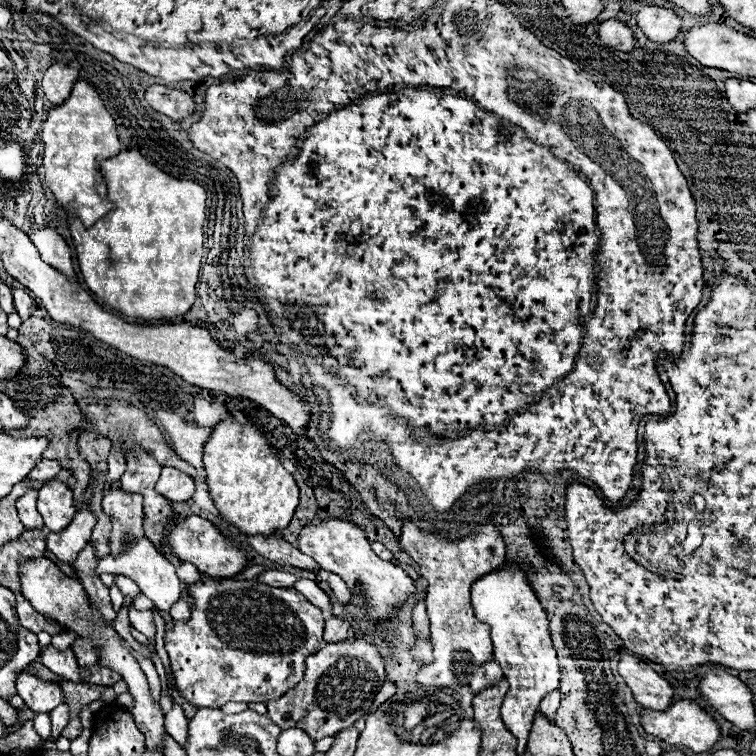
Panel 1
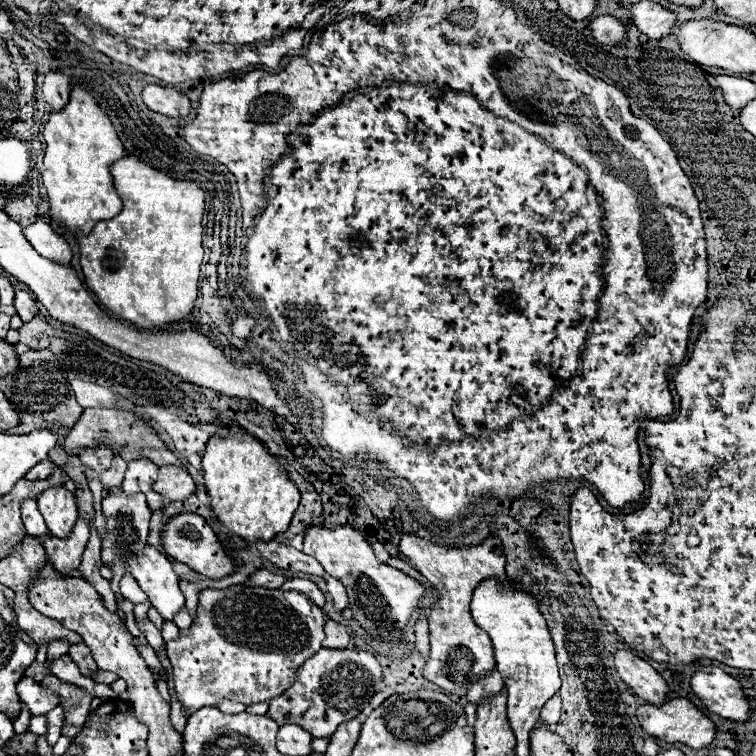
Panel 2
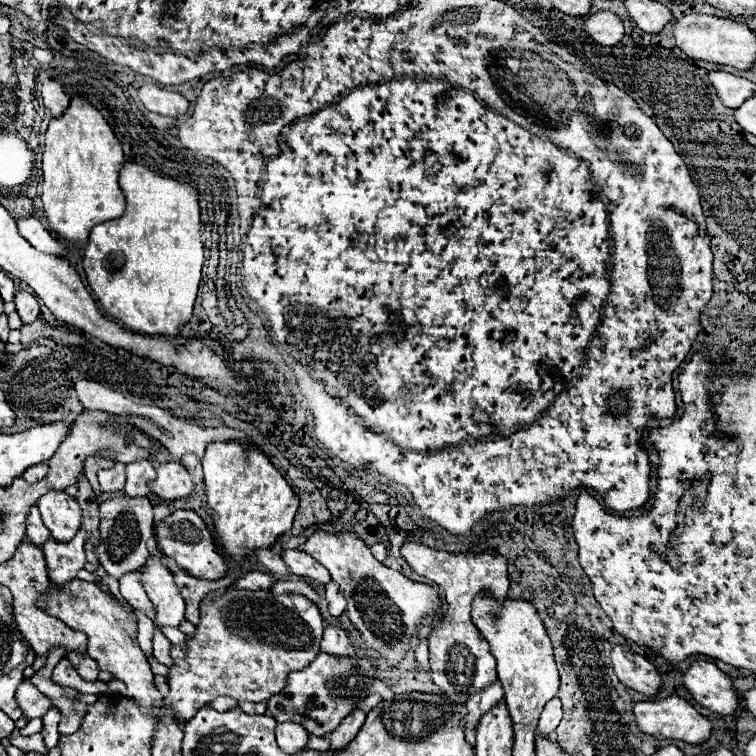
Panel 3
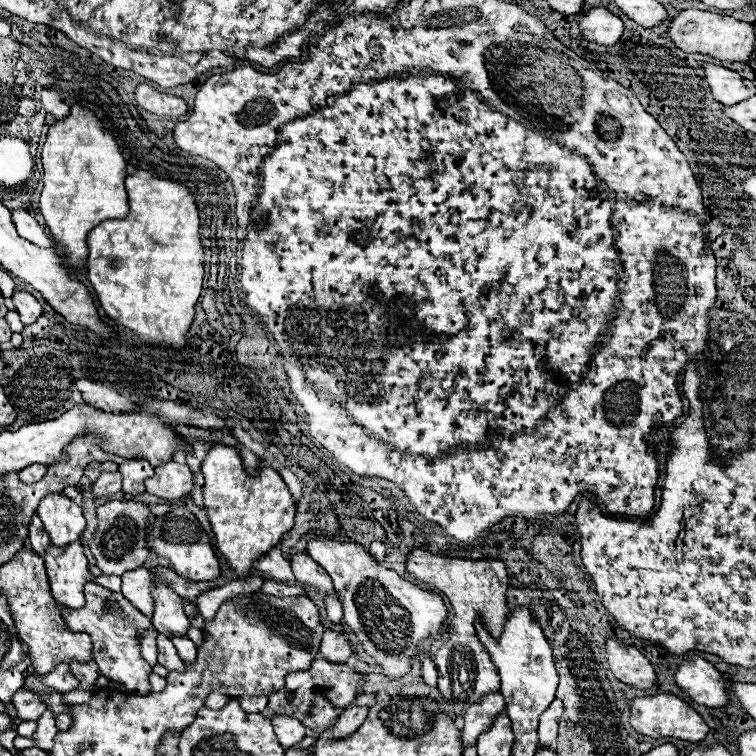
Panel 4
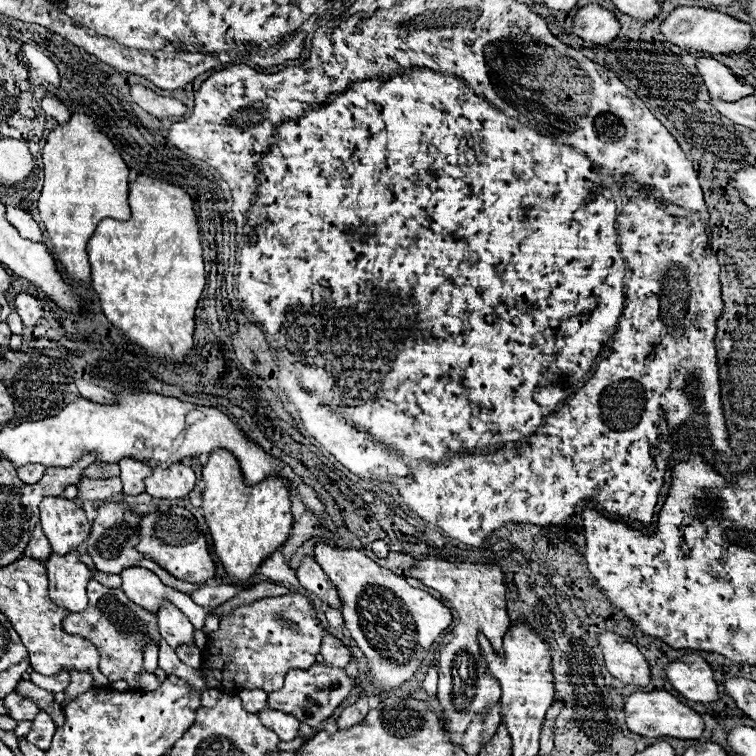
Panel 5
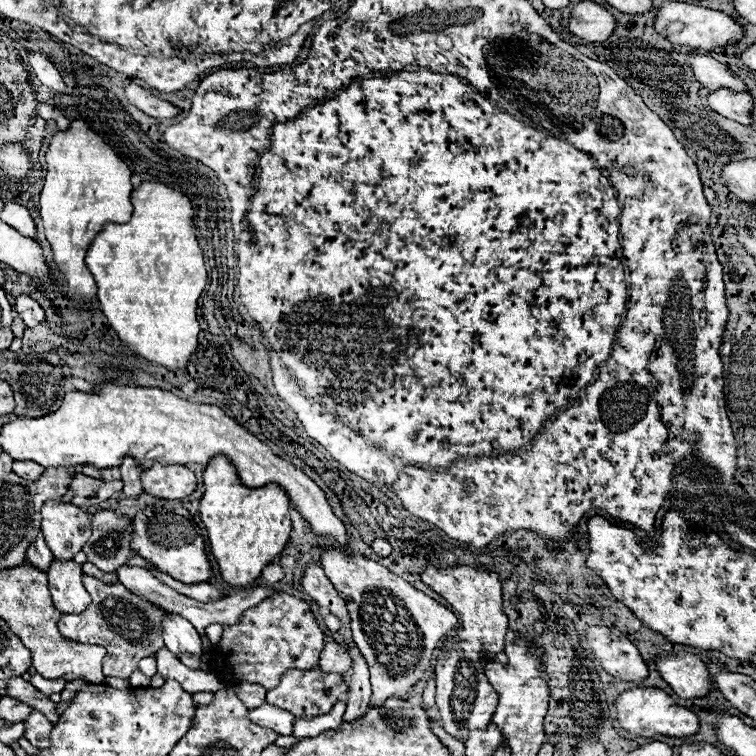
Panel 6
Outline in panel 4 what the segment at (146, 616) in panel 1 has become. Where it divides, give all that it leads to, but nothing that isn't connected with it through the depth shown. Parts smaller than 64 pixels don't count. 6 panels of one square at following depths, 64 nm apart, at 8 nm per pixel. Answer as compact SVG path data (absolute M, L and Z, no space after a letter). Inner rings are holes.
M158 634L158 664L170 672L184 672L184 662L178 658L174 644L162 634Z

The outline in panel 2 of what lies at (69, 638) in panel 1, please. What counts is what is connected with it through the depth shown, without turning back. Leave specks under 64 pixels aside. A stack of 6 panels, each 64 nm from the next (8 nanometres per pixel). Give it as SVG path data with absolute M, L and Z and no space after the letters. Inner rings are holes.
M50 642L48 644L48 658L46 658L46 670L50 672L50 666L52 666L52 662L54 660L58 660L60 656L64 656L64 654L68 654L68 642L60 642L60 644L56 644L56 642Z

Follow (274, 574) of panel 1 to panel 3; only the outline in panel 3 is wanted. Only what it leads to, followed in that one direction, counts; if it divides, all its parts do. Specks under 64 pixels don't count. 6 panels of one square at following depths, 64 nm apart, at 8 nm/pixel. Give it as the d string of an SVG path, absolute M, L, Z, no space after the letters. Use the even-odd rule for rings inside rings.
M248 572L244 578L236 580L230 590L268 590L268 586L272 586L272 582L276 582L274 576L264 574L264 572Z

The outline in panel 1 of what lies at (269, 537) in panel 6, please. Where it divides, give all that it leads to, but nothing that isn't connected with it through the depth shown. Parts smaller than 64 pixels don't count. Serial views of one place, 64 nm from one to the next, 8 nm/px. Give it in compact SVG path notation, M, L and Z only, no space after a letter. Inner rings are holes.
M234 418L218 422L204 446L204 470L210 496L220 516L242 534L270 536L276 530L288 528L298 506L298 486L294 476L272 454L270 440L256 420L250 418L248 426Z

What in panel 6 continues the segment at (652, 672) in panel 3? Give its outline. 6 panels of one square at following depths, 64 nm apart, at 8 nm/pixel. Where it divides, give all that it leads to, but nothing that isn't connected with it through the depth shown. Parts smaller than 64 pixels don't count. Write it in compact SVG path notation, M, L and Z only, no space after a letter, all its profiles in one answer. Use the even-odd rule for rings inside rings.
M590 626L586 630L586 642L608 674L626 682L644 680L648 676L648 668L638 648L626 636L614 634L612 628Z

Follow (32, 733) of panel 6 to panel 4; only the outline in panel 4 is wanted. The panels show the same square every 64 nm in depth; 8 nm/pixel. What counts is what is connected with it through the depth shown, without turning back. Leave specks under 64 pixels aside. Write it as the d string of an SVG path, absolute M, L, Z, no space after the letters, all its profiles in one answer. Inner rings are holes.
M46 710L36 722L38 722L38 728L36 728L36 732L32 734L32 740L36 742L38 748L50 752L50 750L52 750L54 736L56 736L56 732L58 732L58 728L56 728L56 724L54 724L54 714L52 714L50 710Z

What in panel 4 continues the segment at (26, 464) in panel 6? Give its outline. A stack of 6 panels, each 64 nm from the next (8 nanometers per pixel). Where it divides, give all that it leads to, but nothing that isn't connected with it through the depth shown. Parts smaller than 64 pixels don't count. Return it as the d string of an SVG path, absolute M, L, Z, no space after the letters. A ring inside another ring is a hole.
M28 466L24 470L18 472L20 480L26 482L26 484L32 484L32 482L38 482L42 476L46 474L46 466Z

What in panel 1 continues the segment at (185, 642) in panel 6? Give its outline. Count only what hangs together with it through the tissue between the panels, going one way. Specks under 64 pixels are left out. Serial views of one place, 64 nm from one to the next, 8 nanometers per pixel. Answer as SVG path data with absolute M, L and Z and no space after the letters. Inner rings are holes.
M142 538L140 542L136 542L136 546L124 550L124 554L120 554L118 558L106 556L98 562L98 574L102 572L110 572L110 574L124 574L128 578L132 578L144 596L148 596L154 602L154 608L158 608L160 612L170 612L170 608L180 600L180 592L182 592L182 582L178 580L174 566L164 558L164 554L160 554L160 550L148 540Z

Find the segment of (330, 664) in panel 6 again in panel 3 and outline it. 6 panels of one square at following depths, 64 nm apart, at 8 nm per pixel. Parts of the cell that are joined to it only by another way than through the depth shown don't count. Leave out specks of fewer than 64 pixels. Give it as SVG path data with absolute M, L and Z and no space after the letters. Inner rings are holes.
M328 626L324 630L324 638L322 638L322 652L324 654L330 654L330 656L336 656L336 658L344 658L348 656L348 636L342 628L338 626Z

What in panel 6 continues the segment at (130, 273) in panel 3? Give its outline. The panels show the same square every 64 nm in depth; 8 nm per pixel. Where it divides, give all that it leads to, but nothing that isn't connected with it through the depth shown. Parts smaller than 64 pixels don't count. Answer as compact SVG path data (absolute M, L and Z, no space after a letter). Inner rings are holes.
M142 182L132 192L134 214L126 224L108 224L92 242L86 266L98 284L98 300L120 340L138 356L168 370L186 368L198 346L196 304L208 284L194 236L190 200L166 184Z

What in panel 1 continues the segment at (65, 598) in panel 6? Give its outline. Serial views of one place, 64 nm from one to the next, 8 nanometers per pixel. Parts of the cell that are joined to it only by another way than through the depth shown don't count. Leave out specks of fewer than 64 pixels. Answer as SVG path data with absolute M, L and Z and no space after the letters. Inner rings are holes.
M90 508L78 510L76 518L72 520L72 526L60 534L48 534L46 536L46 550L56 556L58 562L70 564L78 558L78 554L84 550L84 546L90 542L90 532L96 518Z

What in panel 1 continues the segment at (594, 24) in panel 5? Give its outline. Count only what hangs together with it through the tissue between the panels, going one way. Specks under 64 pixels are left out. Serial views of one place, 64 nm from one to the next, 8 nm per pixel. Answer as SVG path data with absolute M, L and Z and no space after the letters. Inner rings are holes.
M604 20L598 24L598 38L612 48L630 52L634 48L634 34L624 22L618 20Z

